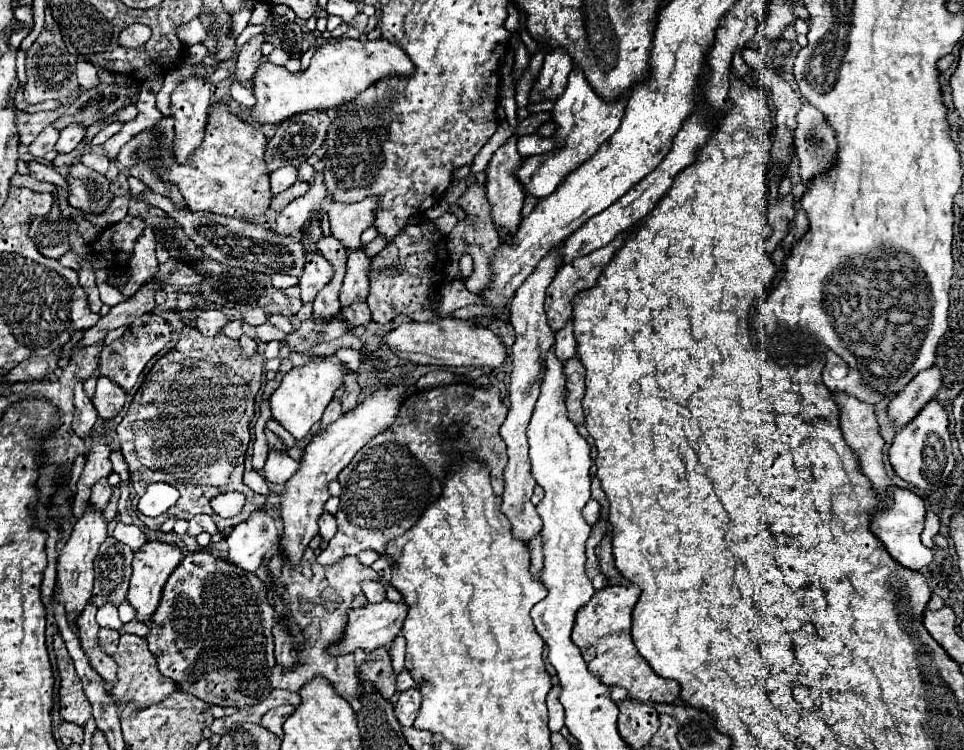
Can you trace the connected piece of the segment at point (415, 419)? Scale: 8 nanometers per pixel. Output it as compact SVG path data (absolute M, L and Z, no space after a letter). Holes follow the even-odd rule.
M455 382L429 390L417 390L405 398L395 424L375 436L355 460L339 474L343 486L341 504L337 512L337 534L329 546L317 556L319 564L339 562L343 556L357 556L361 550L373 548L377 554L385 552L385 544L407 532L425 512L425 504L437 500L443 478L447 476L453 450L473 448L483 464L491 468L491 484L497 496L503 494L503 470L507 454L499 428L507 416L507 404L499 396L497 386L477 388L473 384ZM459 422L463 426L461 438L445 440L443 428Z

